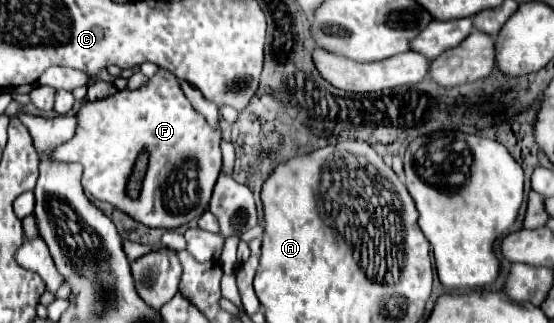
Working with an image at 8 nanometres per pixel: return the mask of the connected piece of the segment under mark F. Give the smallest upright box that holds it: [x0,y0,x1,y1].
[53,67,221,229]

